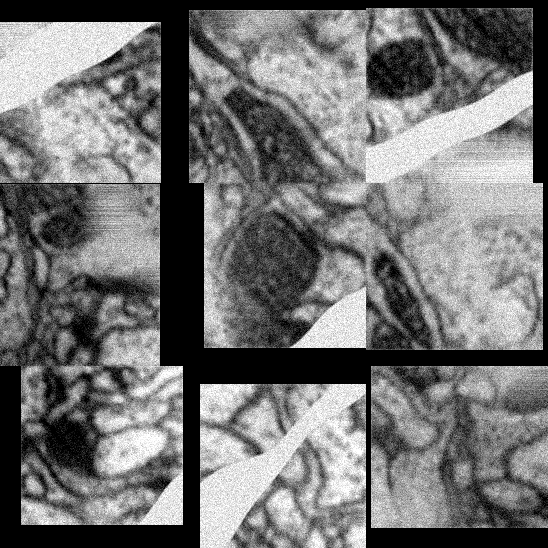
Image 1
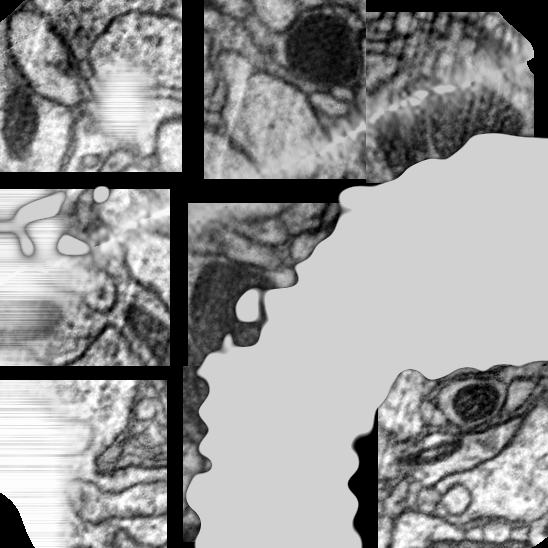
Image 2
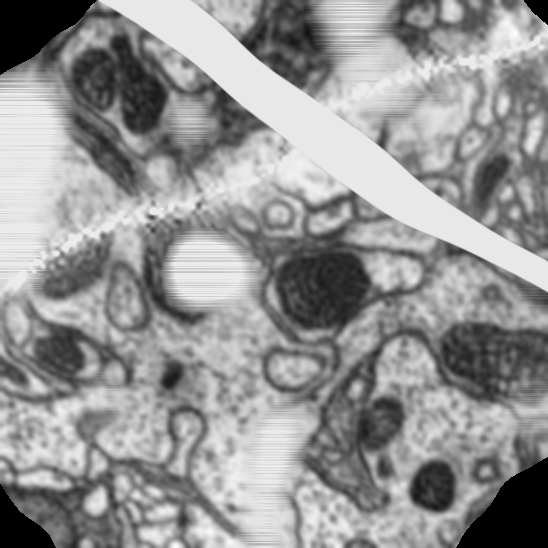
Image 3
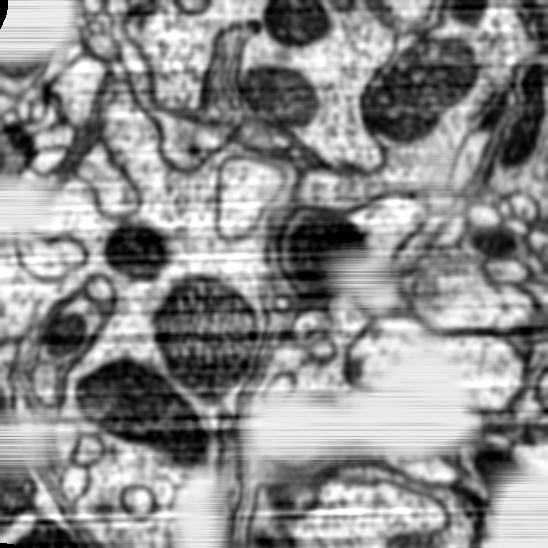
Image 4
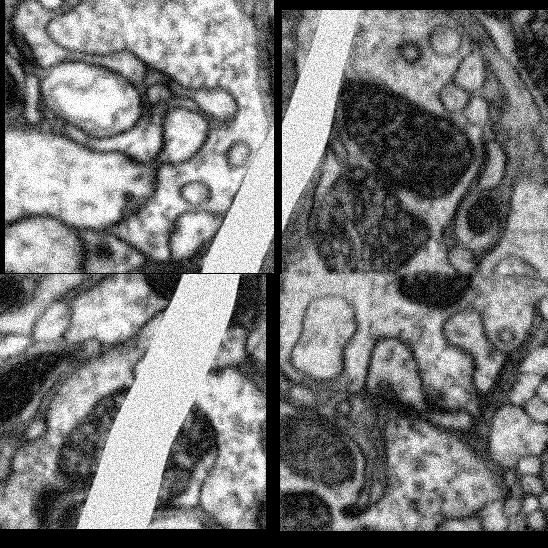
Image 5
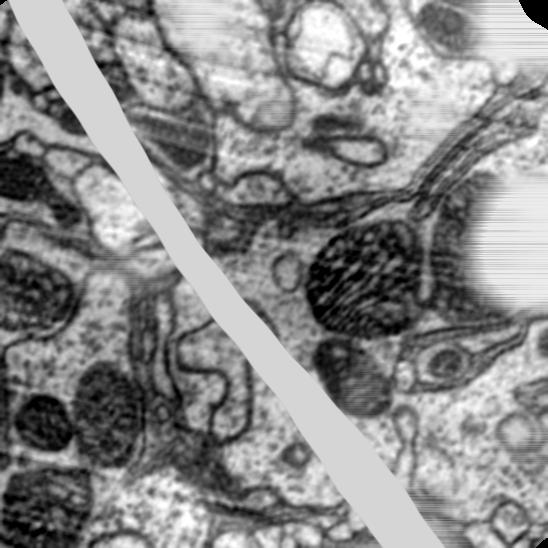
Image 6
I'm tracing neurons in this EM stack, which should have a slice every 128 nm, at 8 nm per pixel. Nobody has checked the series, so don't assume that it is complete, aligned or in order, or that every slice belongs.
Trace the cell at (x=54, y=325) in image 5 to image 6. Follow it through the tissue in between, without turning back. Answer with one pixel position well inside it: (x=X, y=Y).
(x=62, y=161)

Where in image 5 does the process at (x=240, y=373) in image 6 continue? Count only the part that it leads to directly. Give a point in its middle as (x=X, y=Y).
(x=391, y=363)

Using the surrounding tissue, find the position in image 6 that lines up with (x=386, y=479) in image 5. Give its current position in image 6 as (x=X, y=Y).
(x=127, y=480)

